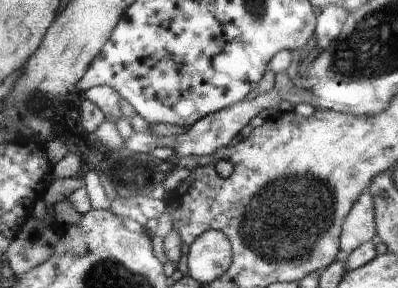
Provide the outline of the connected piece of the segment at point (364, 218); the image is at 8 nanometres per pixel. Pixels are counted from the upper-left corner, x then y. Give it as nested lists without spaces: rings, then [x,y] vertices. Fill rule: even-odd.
[[[366,191],[353,206],[352,212],[345,221],[345,230],[341,236],[341,247],[344,256],[354,252],[361,244],[374,238],[374,206],[372,195]]]

